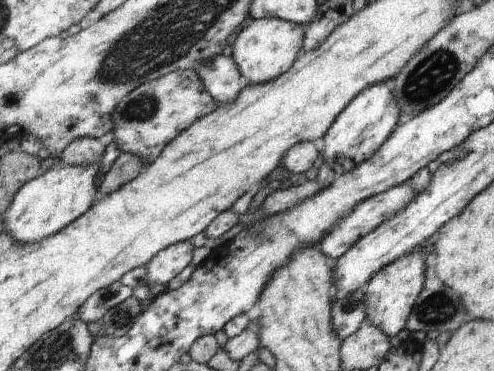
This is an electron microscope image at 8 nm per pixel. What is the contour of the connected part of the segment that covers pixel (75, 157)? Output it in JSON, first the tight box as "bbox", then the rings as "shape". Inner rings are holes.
{"bbox":[60,137,106,166],"shape":[[[83,137],[74,140],[63,151],[60,163],[66,166],[87,166],[92,165],[102,159],[106,151],[106,140]]]}

